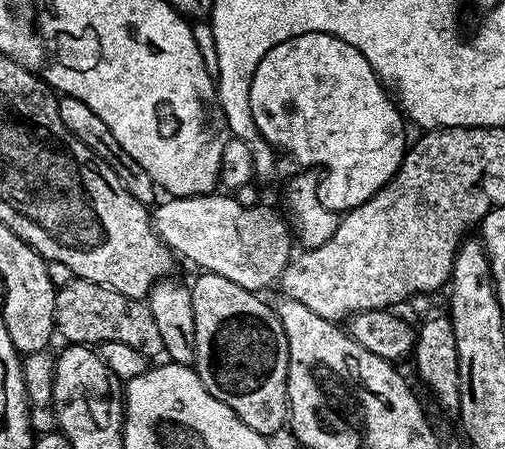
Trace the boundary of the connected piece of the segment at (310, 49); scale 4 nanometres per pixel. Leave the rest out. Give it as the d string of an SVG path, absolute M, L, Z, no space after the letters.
M323 31L297 35L268 49L252 77L250 104L252 121L256 121L256 129L271 147L279 152L287 151L296 162L306 167L326 170L322 180L317 180L316 190L320 201L339 213L351 211L371 199L397 173L408 150L403 112L388 94L364 53L348 45L348 41L340 41L340 37Z

